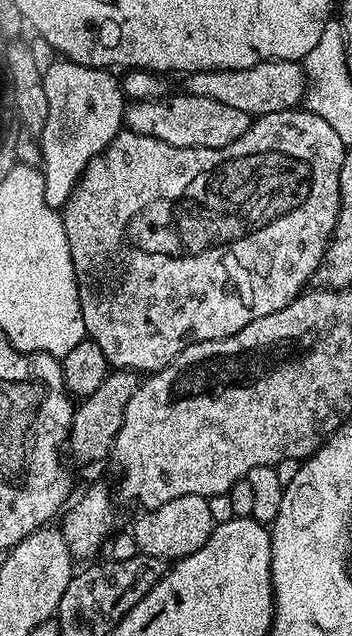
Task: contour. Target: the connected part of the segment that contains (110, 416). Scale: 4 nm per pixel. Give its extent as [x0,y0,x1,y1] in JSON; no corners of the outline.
[66,370,142,463]

